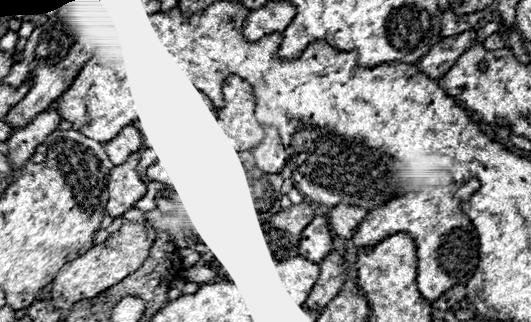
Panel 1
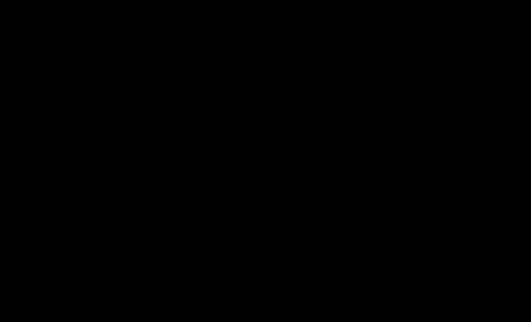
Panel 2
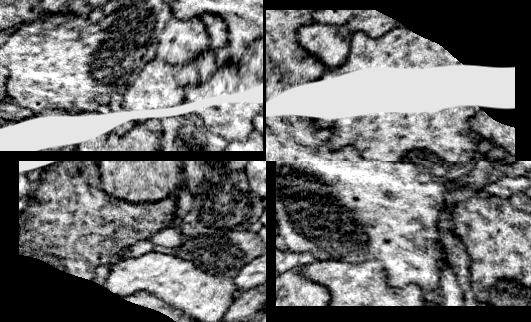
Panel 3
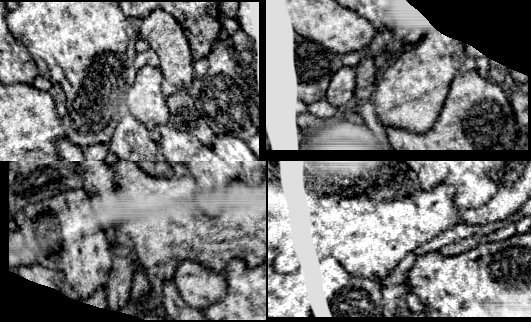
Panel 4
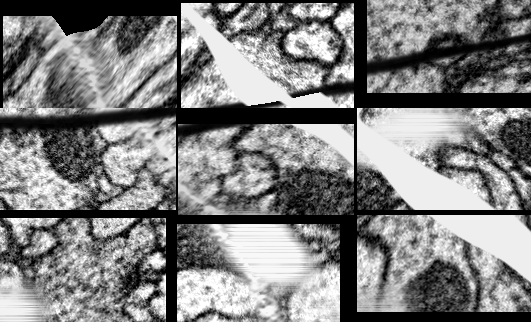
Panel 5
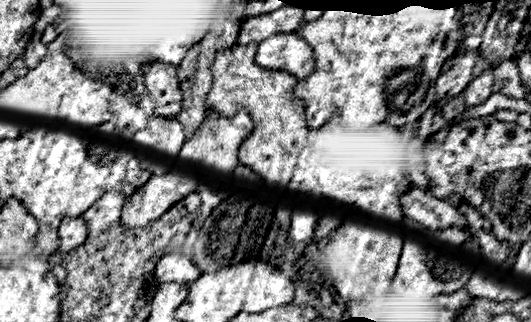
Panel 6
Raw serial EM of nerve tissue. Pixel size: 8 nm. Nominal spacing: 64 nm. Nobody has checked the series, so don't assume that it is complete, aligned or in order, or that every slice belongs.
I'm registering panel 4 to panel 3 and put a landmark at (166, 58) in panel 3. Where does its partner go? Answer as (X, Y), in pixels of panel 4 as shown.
(131, 122)

